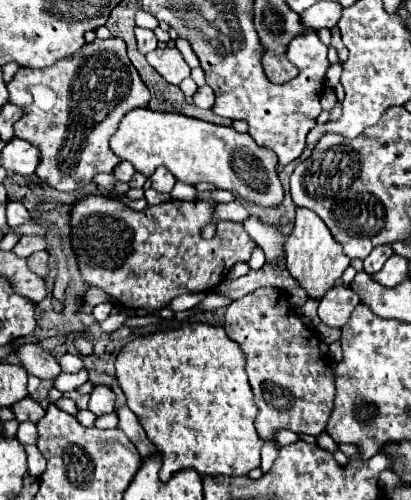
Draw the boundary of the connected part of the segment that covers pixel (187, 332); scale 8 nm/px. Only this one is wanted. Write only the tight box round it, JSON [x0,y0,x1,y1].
[116,323,262,481]

